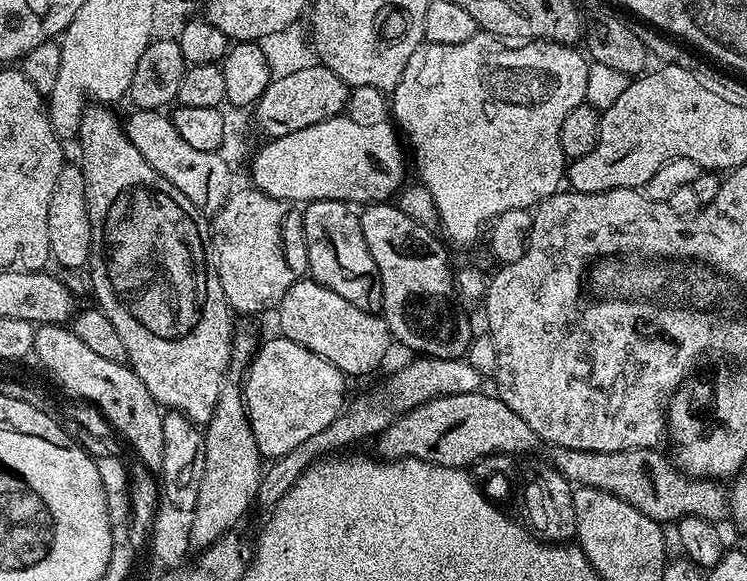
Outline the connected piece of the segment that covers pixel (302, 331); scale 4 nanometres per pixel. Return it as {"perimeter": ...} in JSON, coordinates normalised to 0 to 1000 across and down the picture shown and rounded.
{"perimeter":[[[416,478],[396,480],[388,499],[383,499],[367,542],[375,549],[373,577],[382,578],[388,589],[399,589],[399,596],[410,596],[410,602],[426,609],[426,616],[436,616],[436,623],[442,623],[466,651],[487,647],[491,640],[501,639],[518,616],[519,597],[526,597],[527,592],[525,570],[521,568],[513,542],[479,534],[474,520],[463,520],[458,506],[447,506],[447,499],[431,492]]]}

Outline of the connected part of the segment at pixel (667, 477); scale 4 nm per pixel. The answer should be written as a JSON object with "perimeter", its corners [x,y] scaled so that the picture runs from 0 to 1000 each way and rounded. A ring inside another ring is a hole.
{"perimeter":[[[746,764],[732,773],[731,790],[740,799],[767,836],[811,843],[833,864],[843,864],[865,892],[880,895],[885,905],[898,904],[916,888],[964,898],[976,886],[976,849],[968,831],[938,826],[912,812],[893,783],[878,771],[845,771],[831,778],[791,778],[763,775]],[[896,900],[896,902],[894,902]]]}

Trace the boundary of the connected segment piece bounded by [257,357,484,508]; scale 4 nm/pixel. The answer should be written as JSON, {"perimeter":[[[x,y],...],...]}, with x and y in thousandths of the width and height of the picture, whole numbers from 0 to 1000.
{"perimeter":[[[578,614],[557,616],[538,637],[527,642],[514,664],[479,683],[473,694],[465,697],[463,707],[436,733],[430,745],[410,754],[403,766],[396,768],[388,780],[365,790],[359,806],[352,811],[348,824],[344,866],[356,874],[363,873],[368,862],[382,852],[392,830],[407,814],[408,807],[430,788],[440,787],[447,780],[459,776],[461,768],[474,761],[506,750],[530,723],[560,697],[581,683],[601,682],[602,678],[627,678],[641,673],[648,661],[648,651],[640,644],[635,630],[629,630],[624,616],[617,618],[581,618]]]}

